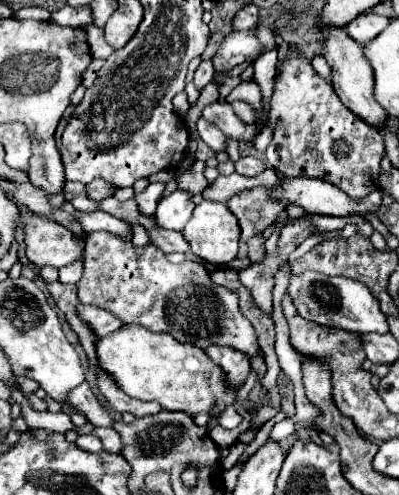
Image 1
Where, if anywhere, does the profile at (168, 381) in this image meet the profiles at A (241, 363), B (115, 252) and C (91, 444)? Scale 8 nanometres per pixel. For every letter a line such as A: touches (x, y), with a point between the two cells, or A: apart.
A: touches (222, 369)
B: touches (142, 326)
C: apart

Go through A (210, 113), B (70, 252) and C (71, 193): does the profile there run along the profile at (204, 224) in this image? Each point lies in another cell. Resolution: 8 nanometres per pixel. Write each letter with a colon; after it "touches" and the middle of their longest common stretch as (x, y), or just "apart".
A: apart
B: apart
C: apart

